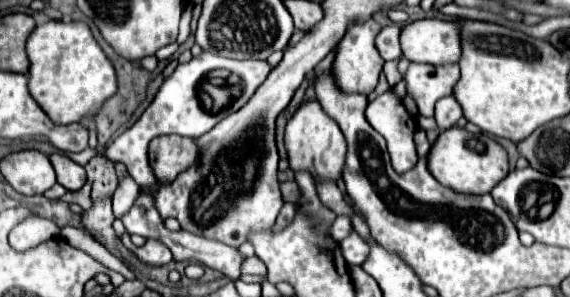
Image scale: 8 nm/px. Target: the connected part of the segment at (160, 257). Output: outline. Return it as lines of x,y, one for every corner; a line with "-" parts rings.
124,234
120,240
126,248
134,252
146,264
162,266
162,264
172,262
172,252
158,240
146,240
146,244
142,248
135,247
132,244
129,234

